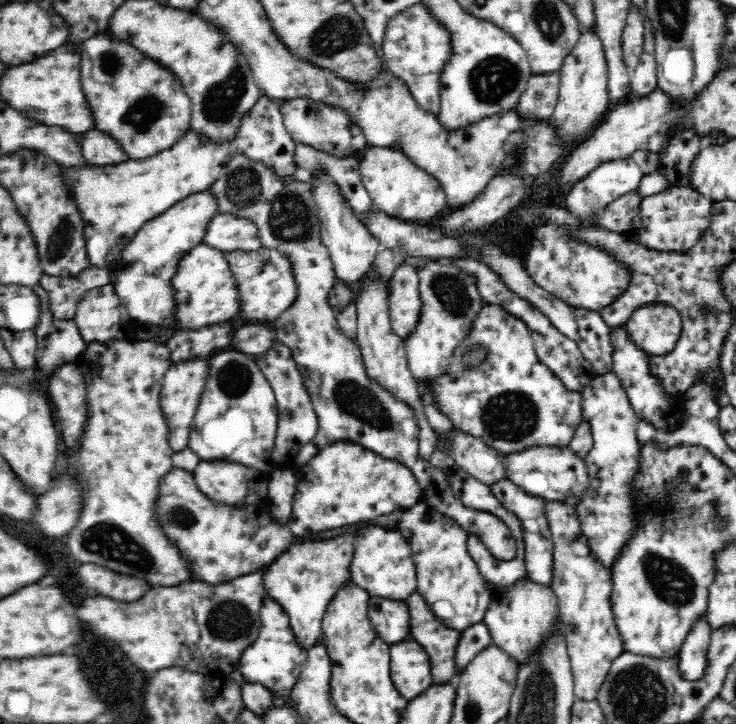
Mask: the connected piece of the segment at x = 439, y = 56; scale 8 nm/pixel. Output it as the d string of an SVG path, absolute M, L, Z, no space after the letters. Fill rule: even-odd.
M417 2L398 12L387 25L382 42L385 64L406 81L414 100L424 109L438 114L441 104L441 74L454 52L452 35L441 19L435 18L428 2Z

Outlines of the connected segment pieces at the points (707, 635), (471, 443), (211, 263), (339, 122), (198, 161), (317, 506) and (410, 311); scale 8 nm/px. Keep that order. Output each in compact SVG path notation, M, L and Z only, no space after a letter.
M703 619L690 630L686 636L684 646L680 650L677 666L681 677L691 683L701 681L705 677L708 668L708 650L711 641L712 628Z
M456 430L450 438L455 463L468 474L487 485L506 479L506 454L488 446L483 438Z
M201 243L200 245L195 246L195 248L193 250L190 250L188 254L186 254L186 257L180 262L180 264L178 266L178 272L177 272L176 276L174 276L174 278L173 278L173 286L174 286L174 291L176 292L175 298L177 299L177 303L178 303L178 312L177 312L178 326L176 326L176 328L174 328L174 329L177 329L178 327L182 327L182 329L183 328L199 329L200 327L203 327L203 326L218 324L218 323L224 322L225 320L228 320L230 318L234 318L234 316L236 316L236 314L238 314L238 312L241 310L241 293L240 293L240 290L239 290L239 287L237 284L237 278L234 277L233 270L230 269L229 260L227 259L227 257L225 256L225 253L222 250L217 250L216 248L213 248L213 246L210 246L208 244Z
M307 98L294 101L282 101L282 115L288 133L296 142L304 143L336 158L357 156L367 147L367 140L361 130L350 120L346 113L333 106L313 102Z
M190 128L172 146L143 159L128 159L117 165L102 167L91 165L84 169L66 167L66 177L73 186L74 198L77 199L82 218L86 222L86 245L92 266L109 267L112 262L118 262L125 248L134 241L137 232L146 225L147 221L166 212L190 194L210 189L210 186L226 172L234 154L232 141L214 141L206 133Z
M336 441L318 451L308 462L294 468L299 478L294 494L293 512L288 522L294 536L306 538L316 533L344 526L368 523L378 516L396 513L422 500L422 487L409 466L384 458L382 455L352 441Z
M399 264L389 284L389 317L393 334L406 340L417 329L422 312L418 271L408 264Z

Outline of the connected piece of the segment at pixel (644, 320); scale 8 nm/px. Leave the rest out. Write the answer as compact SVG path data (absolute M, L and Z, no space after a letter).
M648 305L634 312L625 324L627 337L648 355L664 355L672 350L681 331L678 311L666 305Z

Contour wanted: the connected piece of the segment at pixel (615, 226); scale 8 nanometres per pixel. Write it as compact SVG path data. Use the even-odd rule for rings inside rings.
M636 188L614 202L610 202L604 210L598 212L598 219L601 223L599 227L604 231L620 234L629 230L632 219L640 212L643 198L644 196Z

